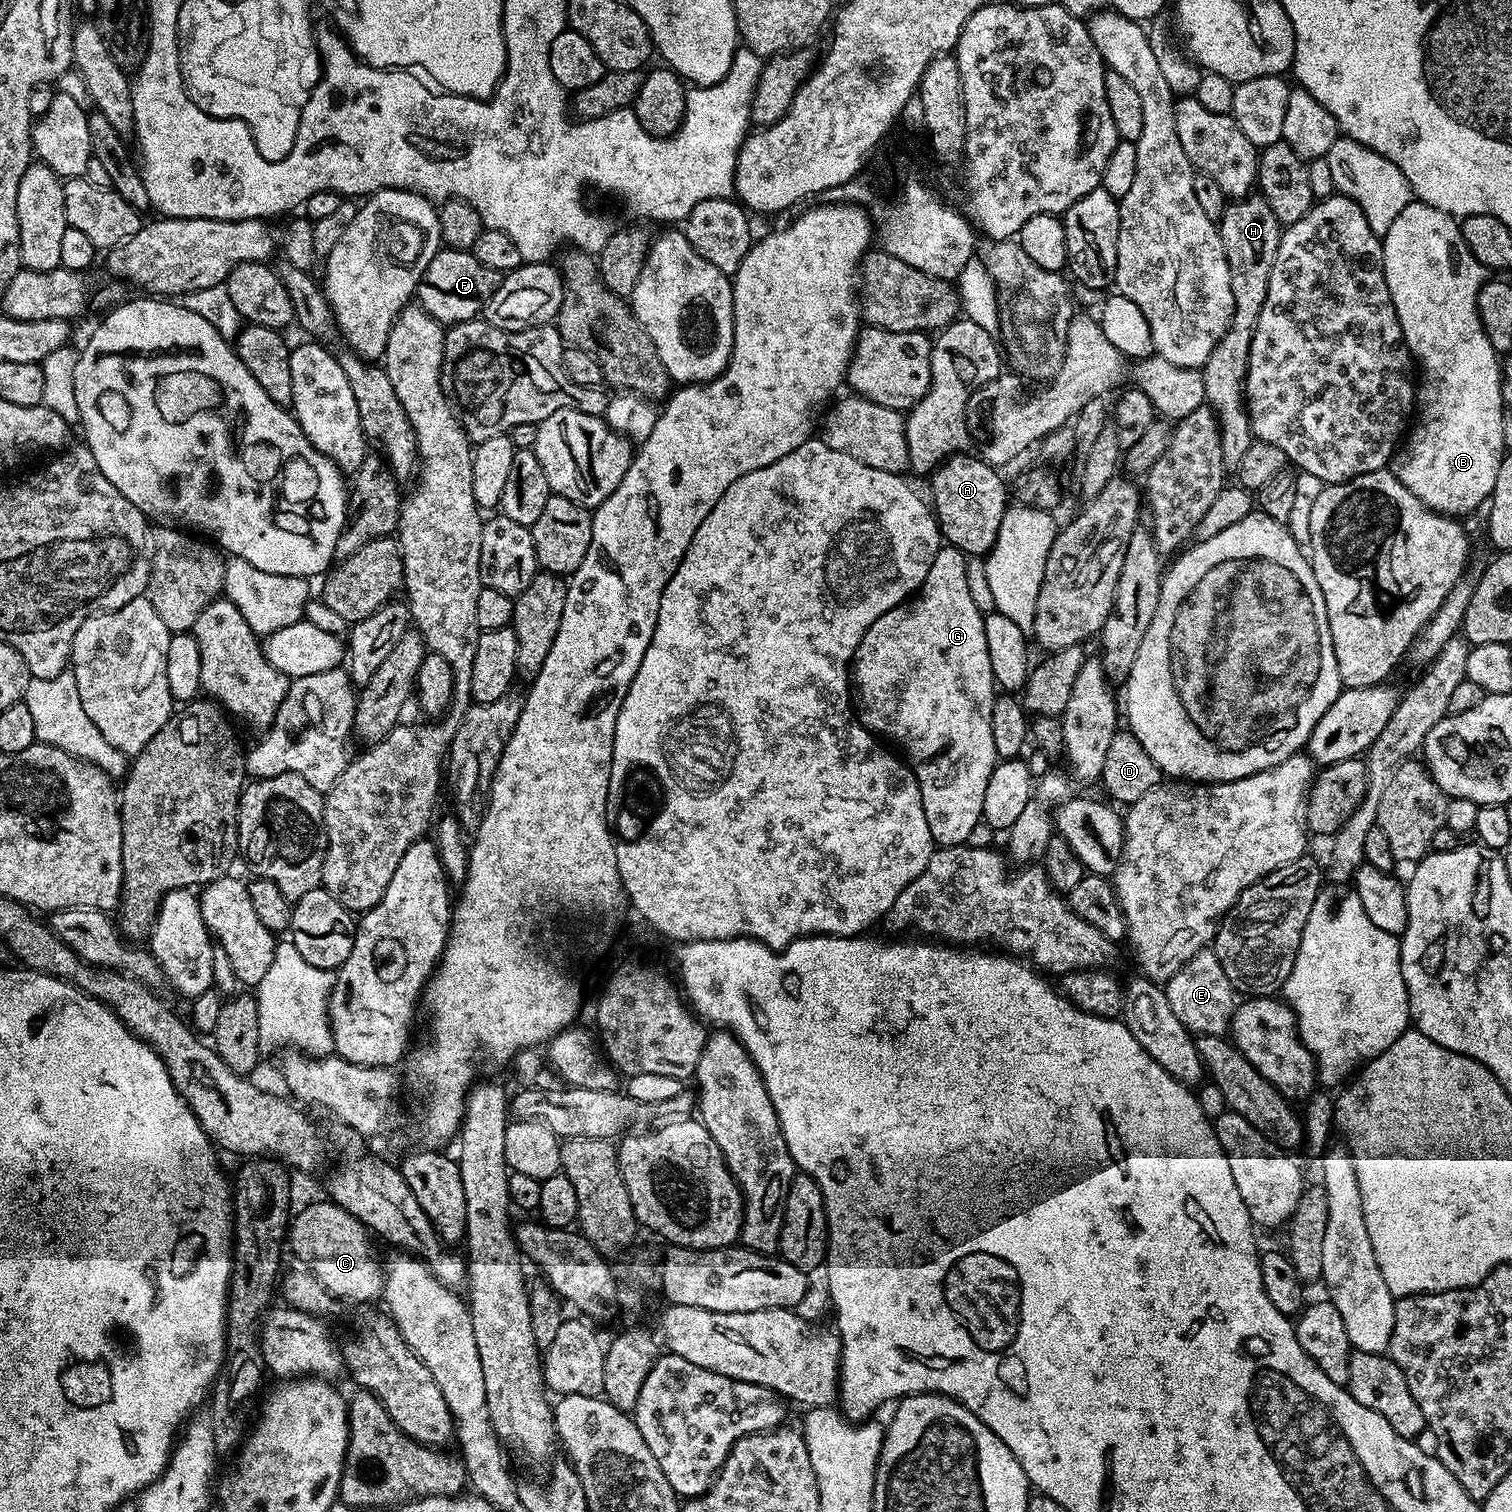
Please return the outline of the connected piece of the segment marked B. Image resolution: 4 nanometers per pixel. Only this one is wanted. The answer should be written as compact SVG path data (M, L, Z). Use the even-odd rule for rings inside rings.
M1419 202L1408 204L1406 210L1402 210L1402 214L1398 214L1398 218L1394 218L1390 230L1382 238L1382 243L1384 245L1386 286L1390 290L1390 298L1394 302L1394 310L1398 314L1398 322L1402 326L1402 334L1408 351L1411 352L1413 361L1418 365L1418 387L1414 401L1416 411L1414 427L1407 433L1399 451L1393 455L1390 461L1390 471L1396 475L1398 482L1402 482L1402 486L1406 486L1406 490L1410 490L1410 494L1414 494L1414 498L1418 498L1428 508L1441 512L1443 516L1464 518L1467 512L1474 511L1483 500L1485 503L1491 497L1494 482L1498 478L1498 466L1502 462L1506 451L1504 439L1502 438L1502 414L1504 413L1502 390L1500 389L1502 383L1502 360L1494 350L1494 346L1490 346L1490 338L1486 338L1486 330L1482 326L1478 306L1476 305L1480 287L1484 285L1486 279L1486 269L1484 265L1476 261L1470 246L1466 246L1466 238L1462 238L1462 230L1457 217L1450 215L1449 212L1438 210L1429 204Z

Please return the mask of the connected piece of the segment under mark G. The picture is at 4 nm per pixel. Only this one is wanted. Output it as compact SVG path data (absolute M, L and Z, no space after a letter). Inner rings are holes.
M951 546L940 547L934 558L934 563L930 566L930 574L926 574L924 585L921 586L919 592L915 593L907 602L882 614L882 618L878 618L878 622L874 622L874 626L870 626L870 630L866 630L854 657L854 704L858 709L860 724L869 732L879 734L885 741L893 740L897 744L895 747L909 760L908 765L915 775L922 794L927 826L930 827L933 843L939 847L965 843L974 826L981 823L981 820L997 832L1008 831L1009 828L1012 828L1015 819L1022 814L1023 807L1031 800L1034 790L1034 778L1030 776L1030 770L1027 764L1022 762L1023 759L998 762L994 750L994 738L991 737L991 711L998 694L990 665L990 653L986 651L985 613L980 612L978 606L974 606L974 601L970 598L970 589L966 586L967 565L968 557L963 552L959 552L958 549Z

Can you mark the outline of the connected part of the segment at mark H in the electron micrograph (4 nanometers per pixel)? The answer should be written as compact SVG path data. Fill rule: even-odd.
M1249 194L1225 203L1224 213L1218 222L1218 227L1222 238L1222 250L1226 250L1226 266L1230 266L1230 294L1234 294L1234 314L1230 318L1230 326L1226 334L1222 334L1218 346L1210 350L1210 358L1206 358L1200 373L1202 374L1202 386L1206 386L1204 398L1207 407L1211 408L1212 413L1216 415L1216 421L1220 427L1222 462L1225 469L1236 470L1239 469L1246 450L1250 450L1254 442L1252 423L1248 417L1248 405L1244 398L1244 383L1248 373L1250 342L1254 338L1254 326L1258 326L1258 314L1262 314L1262 302L1266 302L1266 290L1270 290L1270 270L1274 270L1274 258L1278 254L1282 226L1263 196Z

